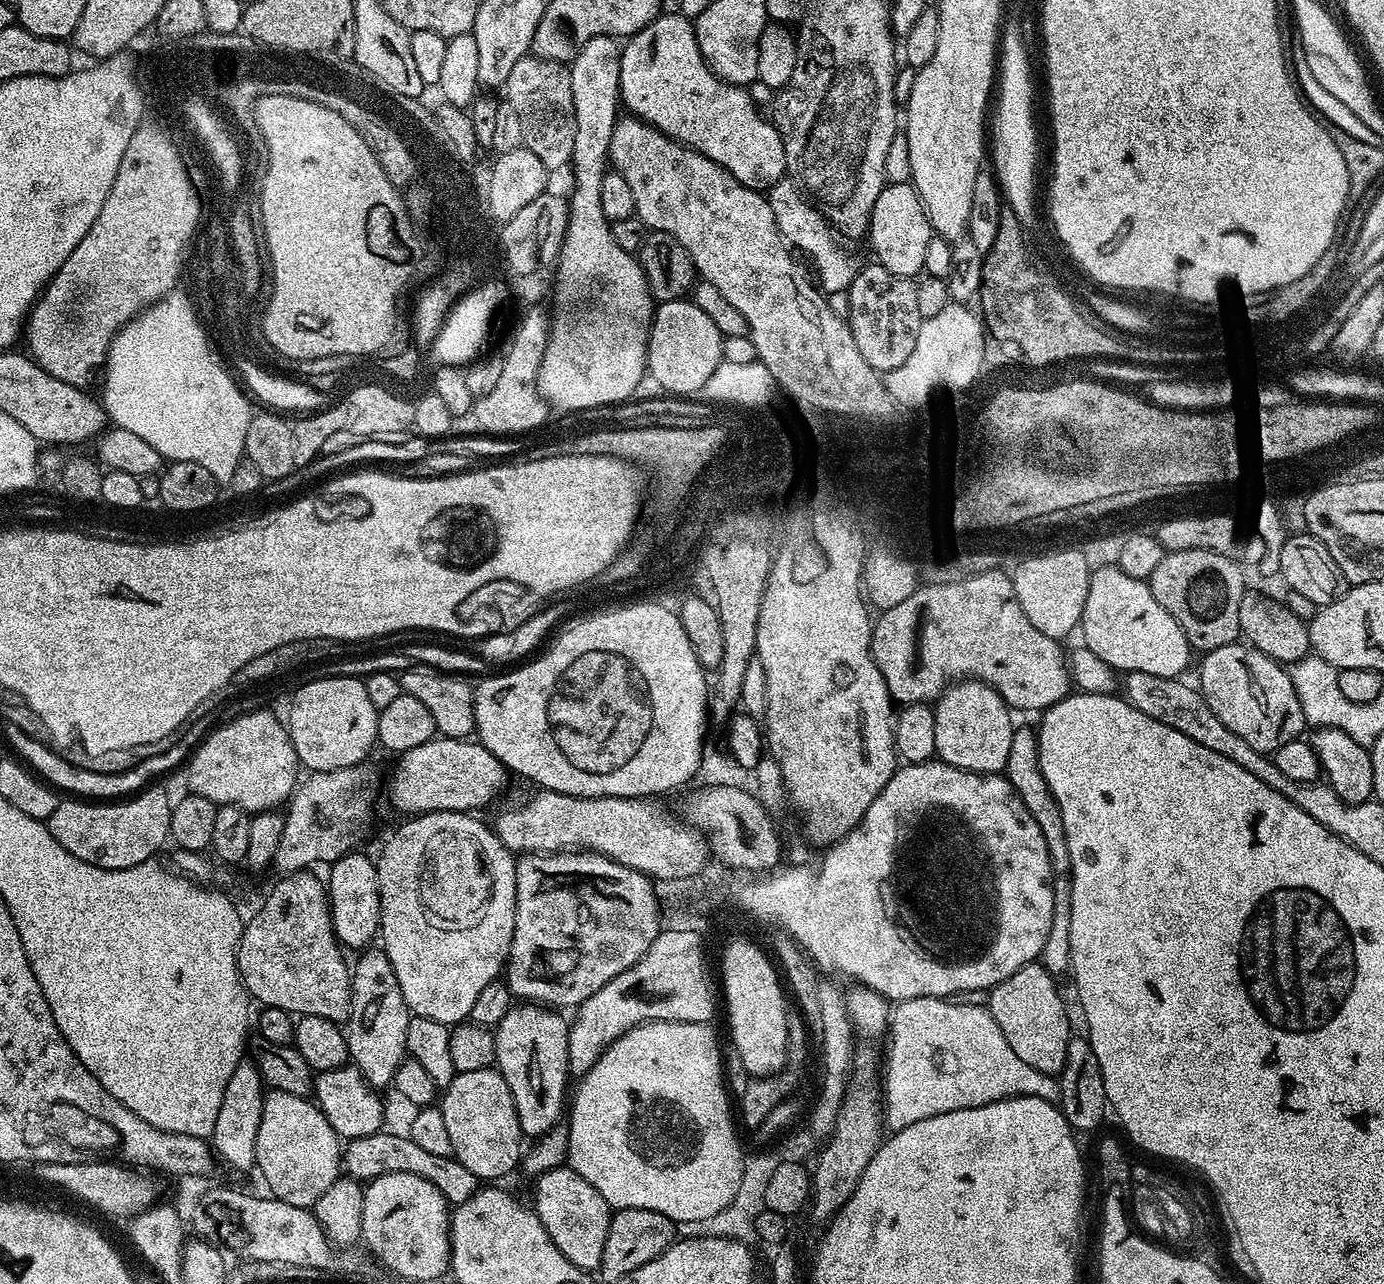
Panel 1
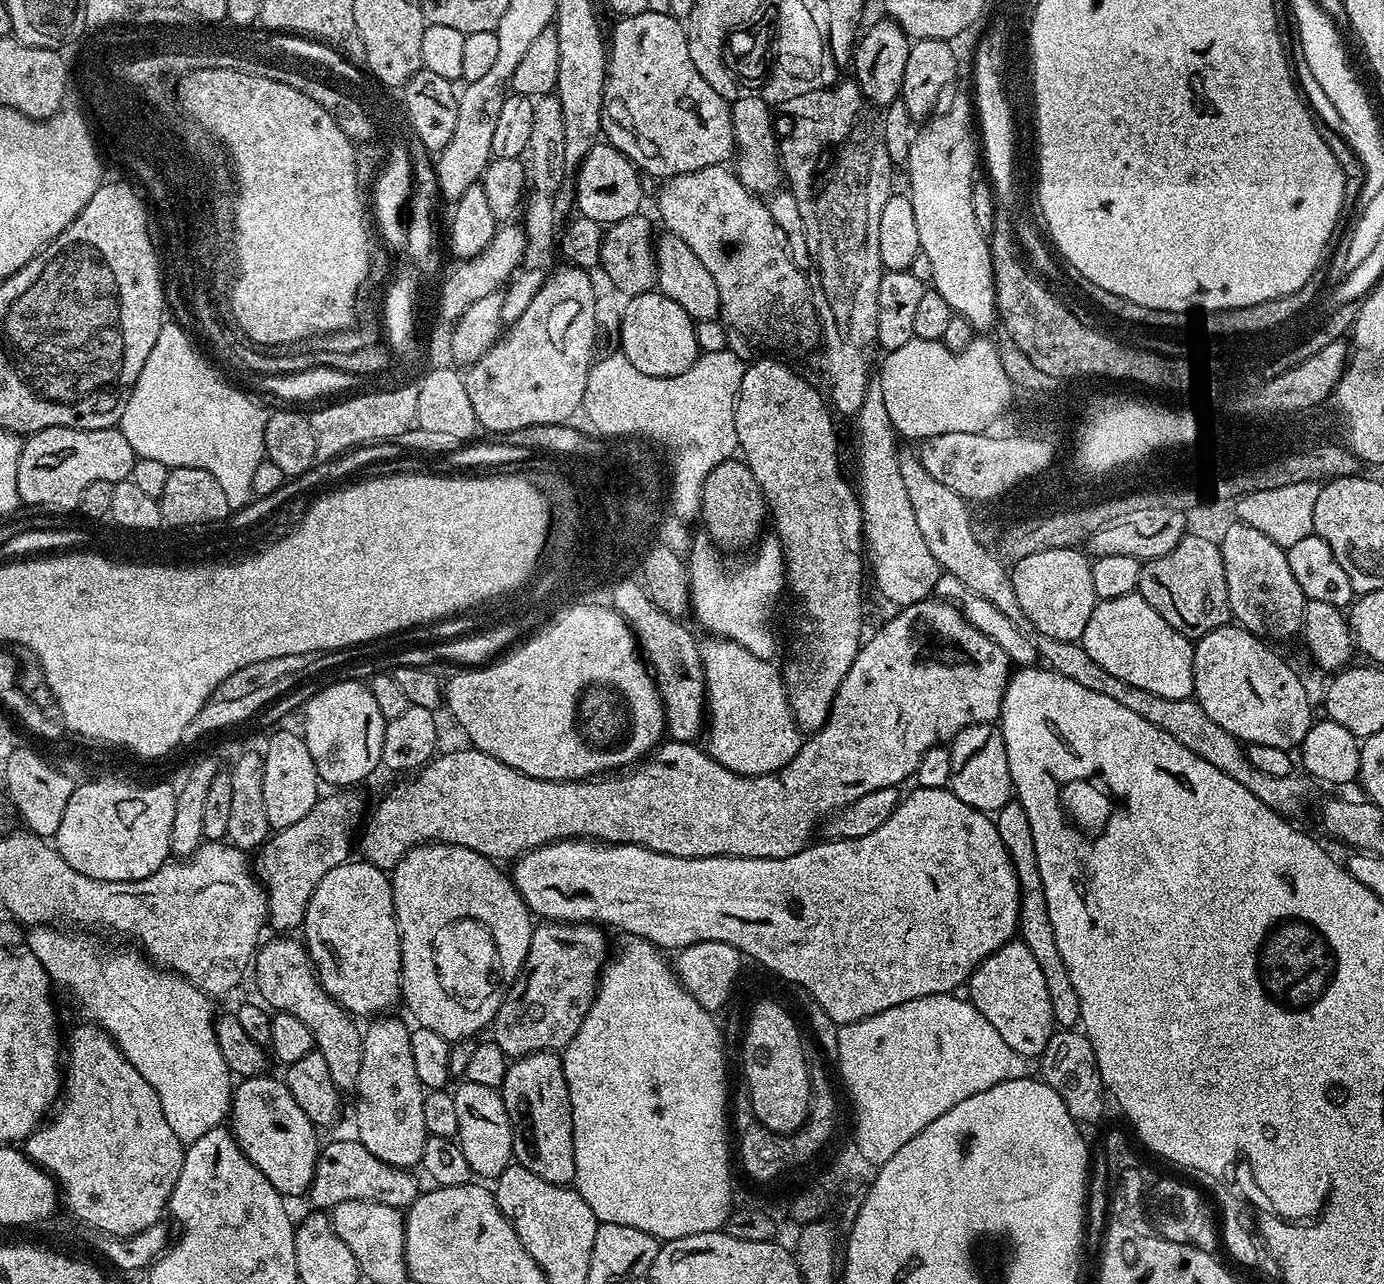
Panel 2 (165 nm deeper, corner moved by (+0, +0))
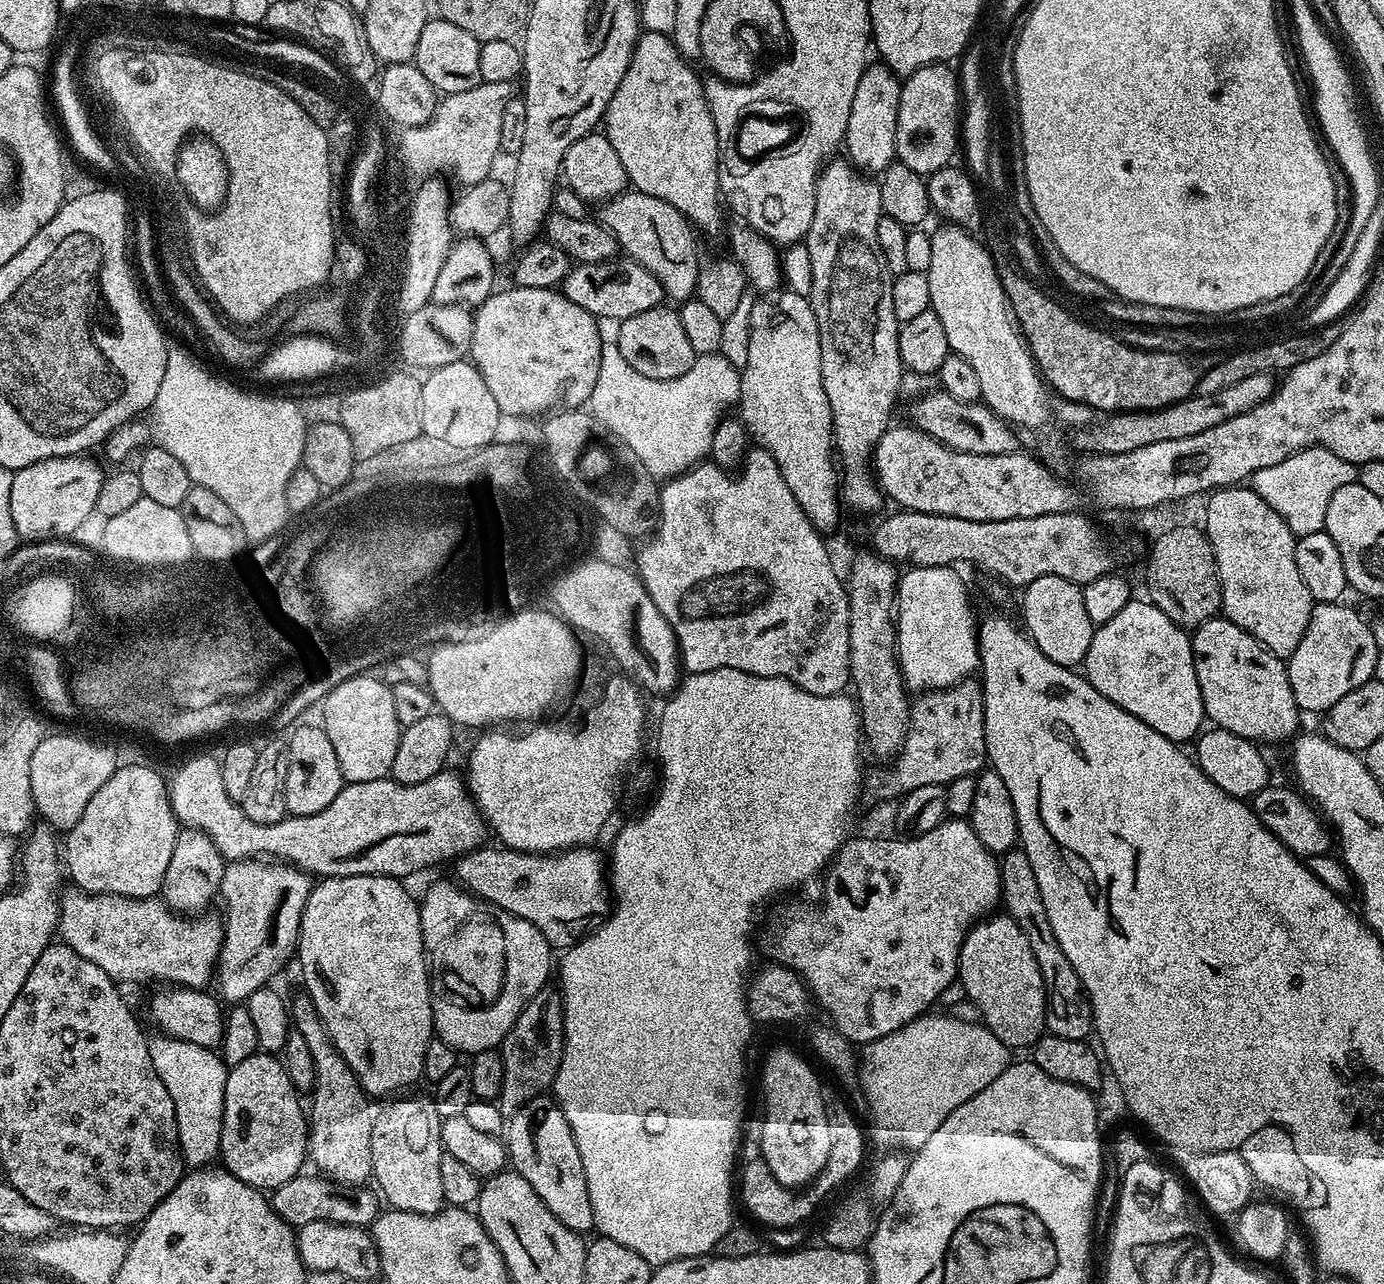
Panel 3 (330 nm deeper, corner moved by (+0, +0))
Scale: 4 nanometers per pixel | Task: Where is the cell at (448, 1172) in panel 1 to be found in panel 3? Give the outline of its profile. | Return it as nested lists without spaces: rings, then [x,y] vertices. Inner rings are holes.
[[[311,1175],[295,1176],[290,1178],[290,1182],[282,1182],[282,1186],[271,1189],[271,1206],[287,1224],[301,1228],[306,1226],[306,1222],[330,1222],[362,1228],[371,1225],[372,1221],[380,1215],[382,1200],[371,1187],[337,1184],[326,1176]]]

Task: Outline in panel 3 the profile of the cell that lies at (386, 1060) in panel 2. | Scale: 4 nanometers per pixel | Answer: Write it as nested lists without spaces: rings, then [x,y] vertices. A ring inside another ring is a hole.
[[[412,1094],[389,1099],[385,1103],[388,1105],[372,1117],[372,1133],[370,1134],[372,1180],[379,1195],[387,1203],[389,1200],[392,1208],[410,1214],[432,1216],[445,1207],[442,1178],[439,1177],[438,1167],[446,1155],[440,1142],[442,1118],[438,1110],[434,1110],[431,1095],[408,1095]]]

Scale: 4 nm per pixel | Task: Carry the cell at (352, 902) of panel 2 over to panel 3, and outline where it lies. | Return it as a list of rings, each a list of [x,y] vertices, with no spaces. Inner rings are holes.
[[[330,876],[321,879],[312,885],[312,892],[306,898],[306,906],[302,910],[302,922],[300,923],[298,957],[300,956],[300,972],[304,975],[303,991],[314,1002],[314,1006],[326,1026],[328,1036],[342,1054],[344,1061],[350,1066],[350,1070],[358,1078],[365,1096],[369,1098],[375,1098],[375,1096],[392,1098],[411,1089],[408,1087],[416,1079],[419,1081],[424,1075],[422,1058],[426,1056],[426,1046],[434,1039],[432,990],[426,959],[426,941],[420,926],[420,905],[417,897],[412,897],[400,884],[403,883],[395,876]]]

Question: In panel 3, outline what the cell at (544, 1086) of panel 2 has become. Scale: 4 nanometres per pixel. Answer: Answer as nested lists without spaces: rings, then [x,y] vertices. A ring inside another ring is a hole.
[[[551,1095],[535,1096],[526,1106],[518,1109],[513,1116],[507,1117],[506,1120],[506,1147],[507,1159],[511,1167],[530,1186],[534,1186],[534,1194],[546,1202],[546,1210],[562,1222],[572,1232],[587,1234],[594,1228],[594,1210],[590,1206],[590,1190],[586,1190],[586,1170],[582,1170],[582,1158],[578,1155],[578,1142],[574,1142],[574,1134],[570,1130],[570,1122],[566,1122],[566,1114],[556,1104]]]

